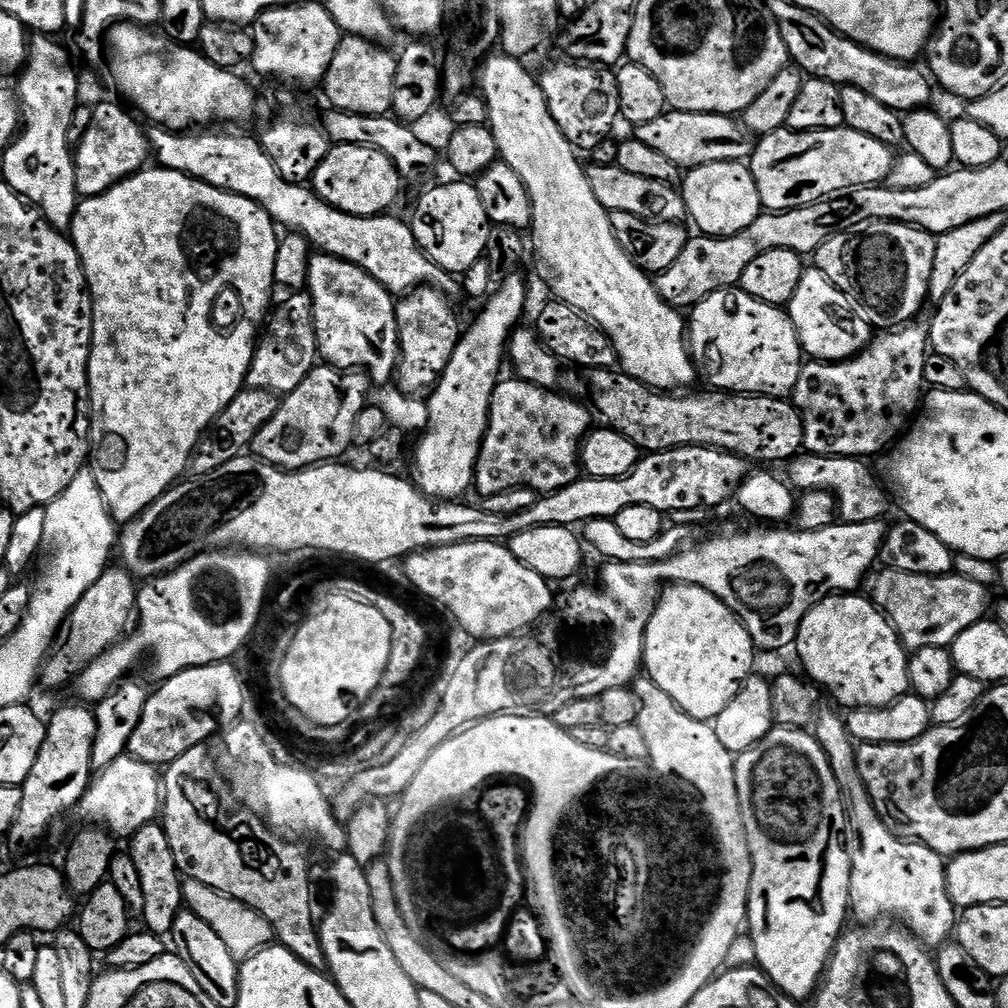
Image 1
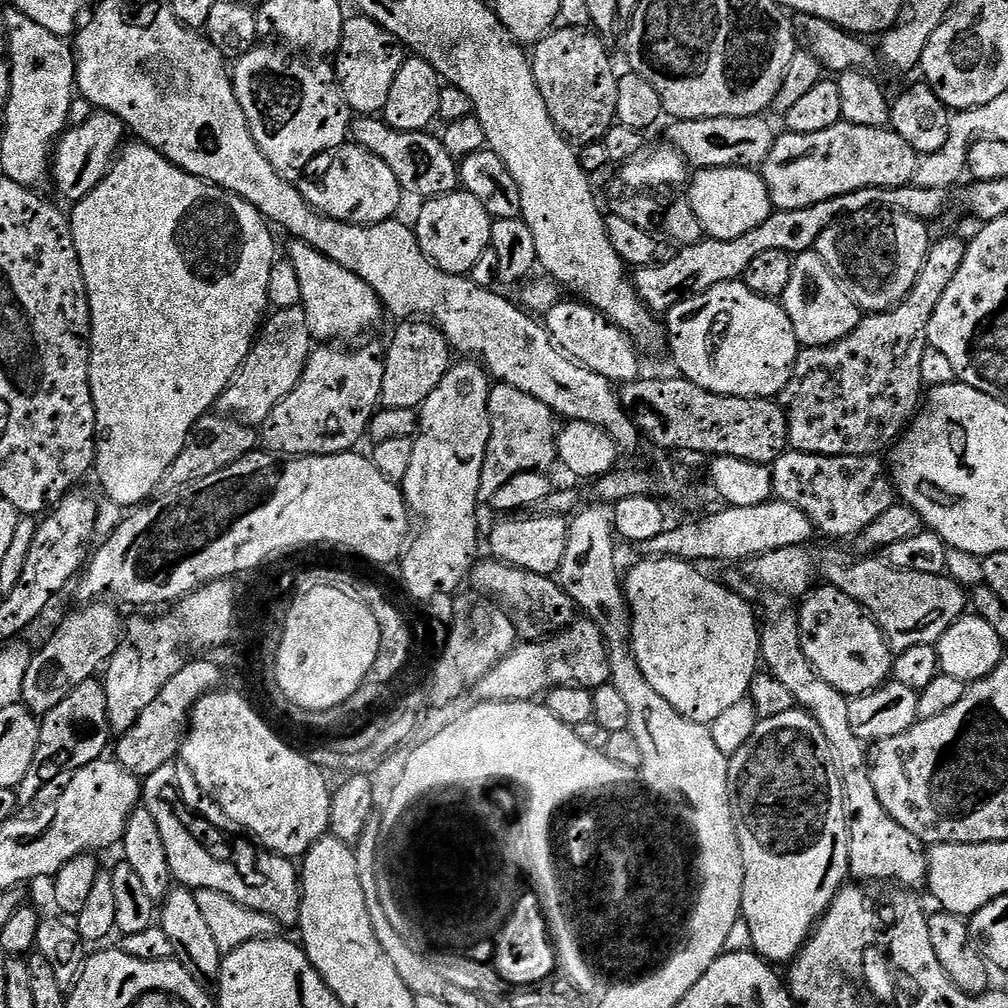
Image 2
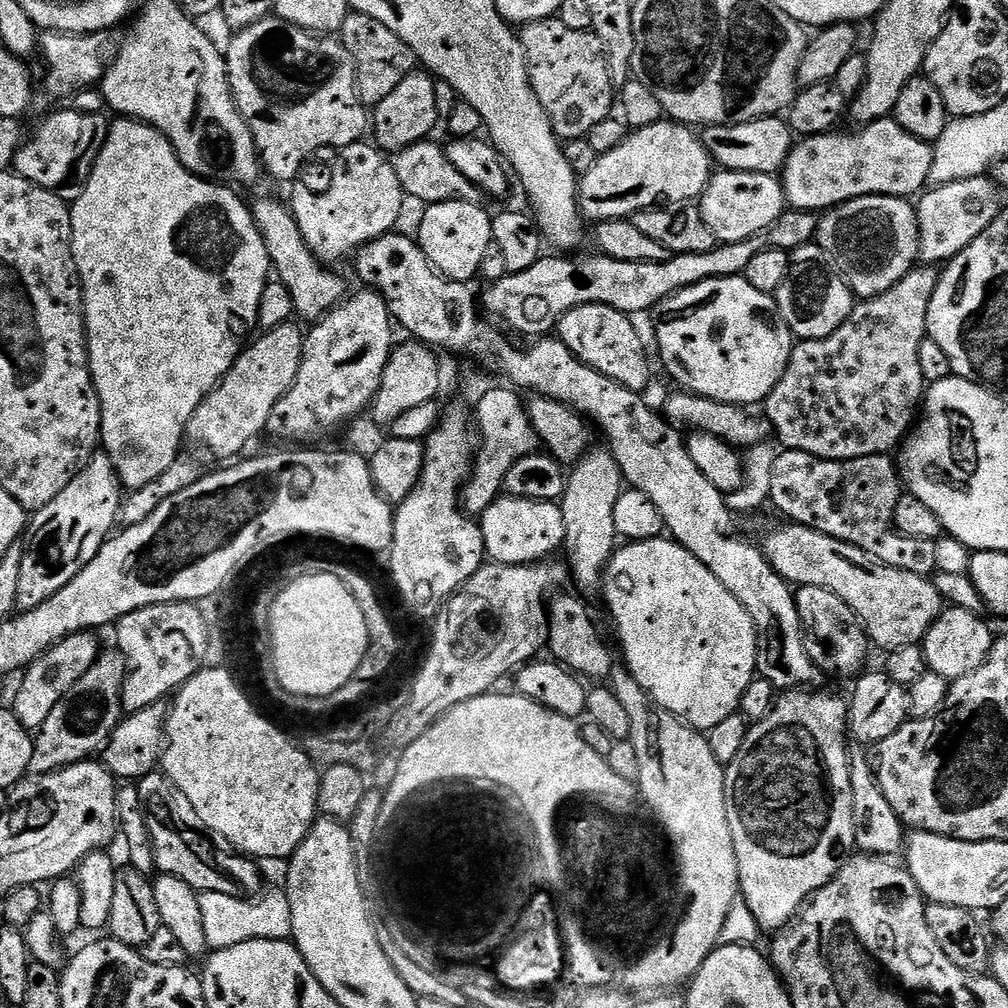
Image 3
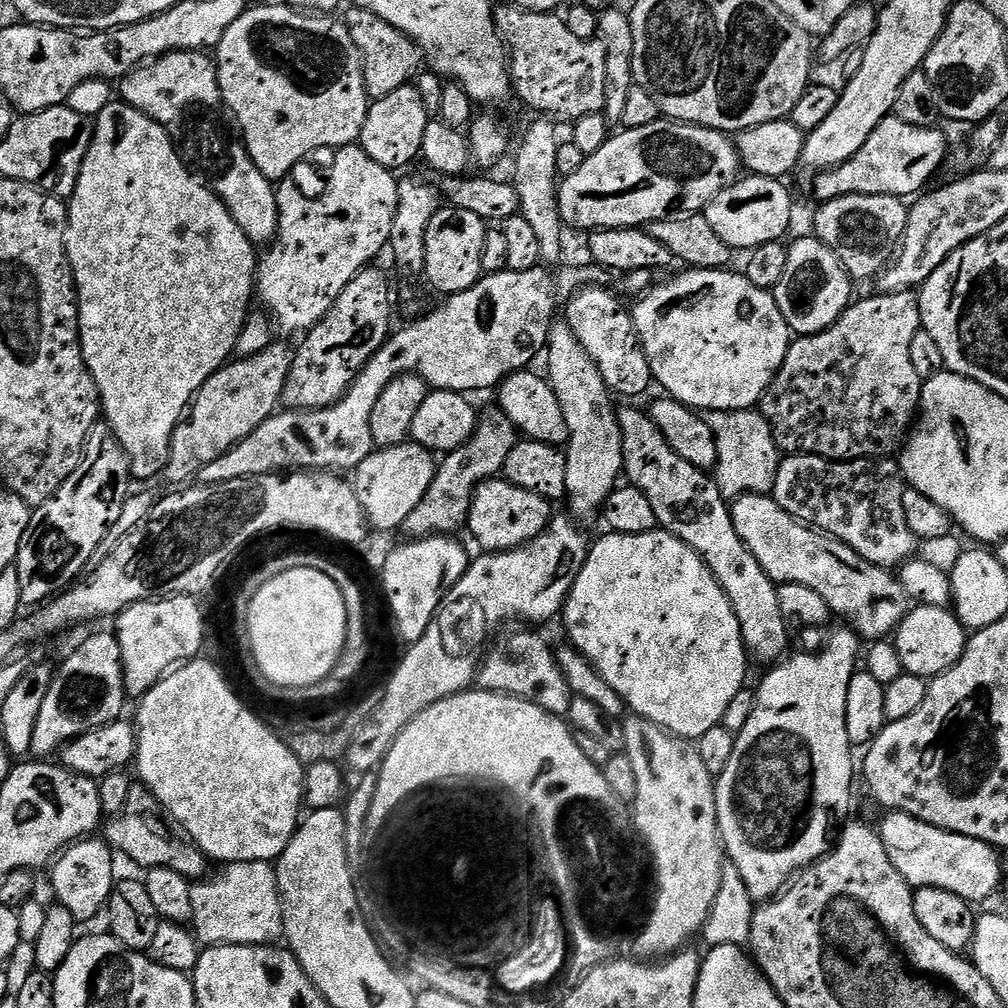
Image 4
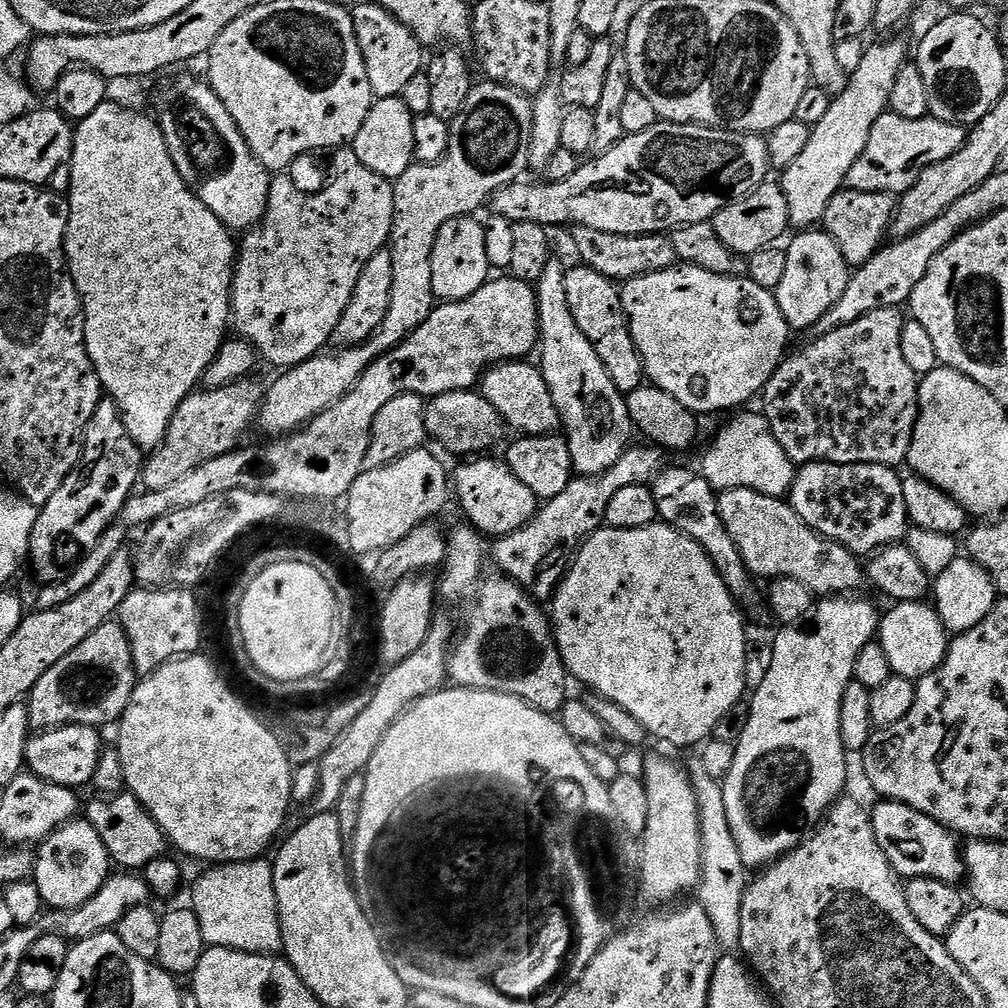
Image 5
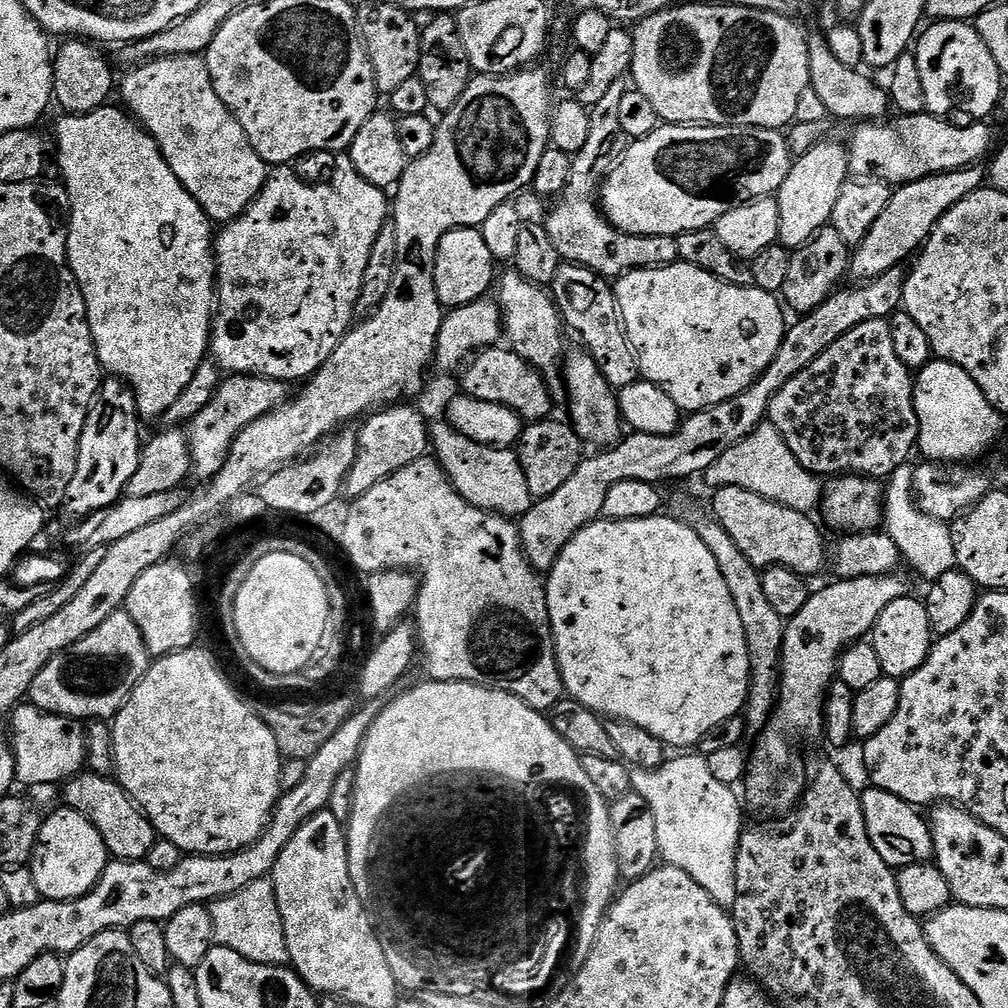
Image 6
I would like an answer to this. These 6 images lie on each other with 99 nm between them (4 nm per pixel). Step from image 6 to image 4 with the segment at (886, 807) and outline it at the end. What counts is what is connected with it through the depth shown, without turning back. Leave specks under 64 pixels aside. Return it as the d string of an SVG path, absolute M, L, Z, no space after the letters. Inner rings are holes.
M889 811L878 831L890 862L906 883L918 888L941 888L969 902L988 900L1000 888L1001 853L991 844L930 826L905 812Z

